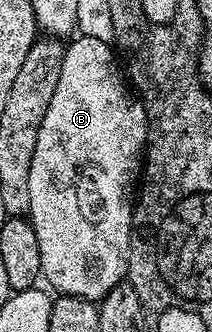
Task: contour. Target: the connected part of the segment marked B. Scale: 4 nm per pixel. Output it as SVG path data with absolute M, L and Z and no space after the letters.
M78 34L65 48L63 69L59 69L59 85L55 85L55 93L51 97L51 105L47 105L47 114L43 116L43 125L39 125L39 141L35 141L35 154L31 157L29 220L39 240L40 265L45 281L64 295L78 296L81 299L98 302L121 283L128 274L128 253L130 235L133 232L133 208L135 206L135 190L143 167L144 148L149 133L149 123L145 119L145 105L135 98L118 60L115 51L108 43L98 37Z

